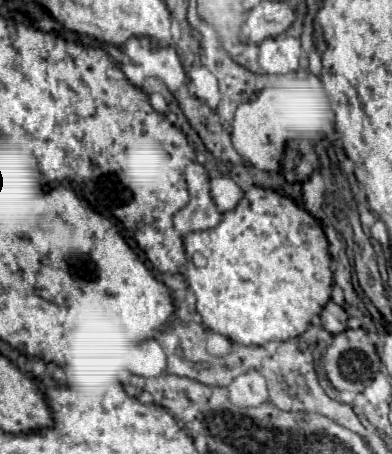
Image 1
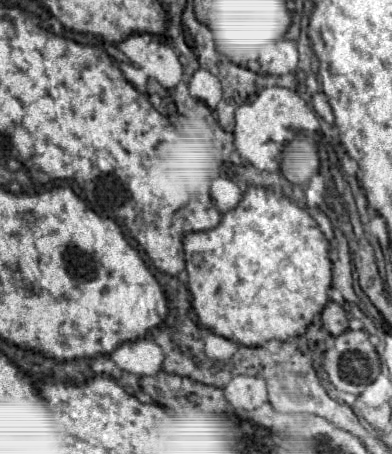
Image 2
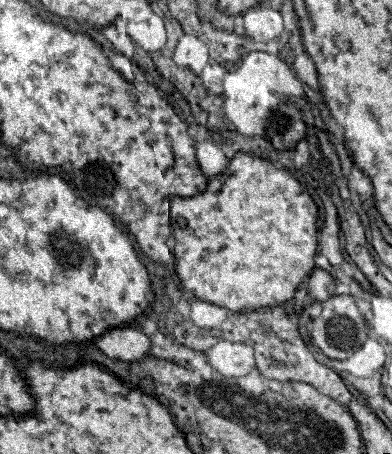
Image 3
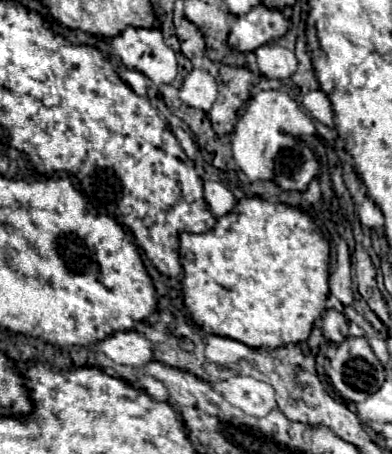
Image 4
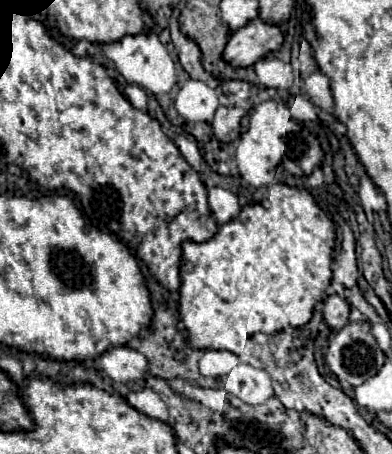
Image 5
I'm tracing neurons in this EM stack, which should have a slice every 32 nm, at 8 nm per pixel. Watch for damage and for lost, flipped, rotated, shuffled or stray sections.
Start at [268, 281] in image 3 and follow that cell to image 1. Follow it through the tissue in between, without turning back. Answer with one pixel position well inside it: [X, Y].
[262, 281]

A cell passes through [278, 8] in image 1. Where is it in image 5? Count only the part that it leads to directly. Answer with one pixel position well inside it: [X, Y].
[247, 46]

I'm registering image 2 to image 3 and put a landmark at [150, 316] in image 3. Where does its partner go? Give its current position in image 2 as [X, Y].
[160, 328]

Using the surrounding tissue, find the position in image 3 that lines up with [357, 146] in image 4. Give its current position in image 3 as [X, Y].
[341, 111]

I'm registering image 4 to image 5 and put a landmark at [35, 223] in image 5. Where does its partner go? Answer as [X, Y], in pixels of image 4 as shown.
[37, 203]

